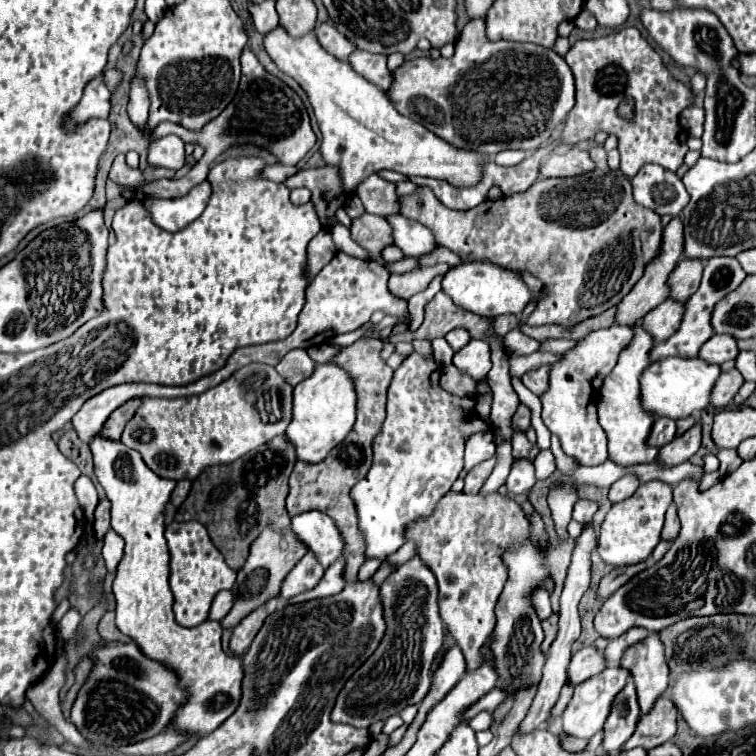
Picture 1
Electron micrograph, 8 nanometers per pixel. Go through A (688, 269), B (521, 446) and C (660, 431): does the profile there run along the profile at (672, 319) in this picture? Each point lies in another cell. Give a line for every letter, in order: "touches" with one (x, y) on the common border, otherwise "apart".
A: touches (675, 300)
B: apart
C: apart

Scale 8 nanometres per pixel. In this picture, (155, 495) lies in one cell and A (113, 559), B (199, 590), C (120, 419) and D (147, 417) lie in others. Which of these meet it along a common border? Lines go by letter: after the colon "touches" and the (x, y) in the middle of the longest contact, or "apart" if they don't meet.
A: touches (123, 547)
B: touches (170, 587)
C: touches (108, 437)
D: touches (145, 462)

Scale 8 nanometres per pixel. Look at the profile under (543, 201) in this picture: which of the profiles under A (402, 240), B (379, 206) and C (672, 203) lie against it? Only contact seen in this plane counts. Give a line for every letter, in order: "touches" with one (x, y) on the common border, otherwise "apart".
A: touches (422, 224)
B: touches (398, 205)
C: touches (638, 203)

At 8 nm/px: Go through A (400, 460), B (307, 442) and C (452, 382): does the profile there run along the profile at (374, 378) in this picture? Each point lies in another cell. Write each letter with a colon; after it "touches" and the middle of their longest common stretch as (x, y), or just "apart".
A: touches (368, 469)
B: touches (354, 423)
C: apart

